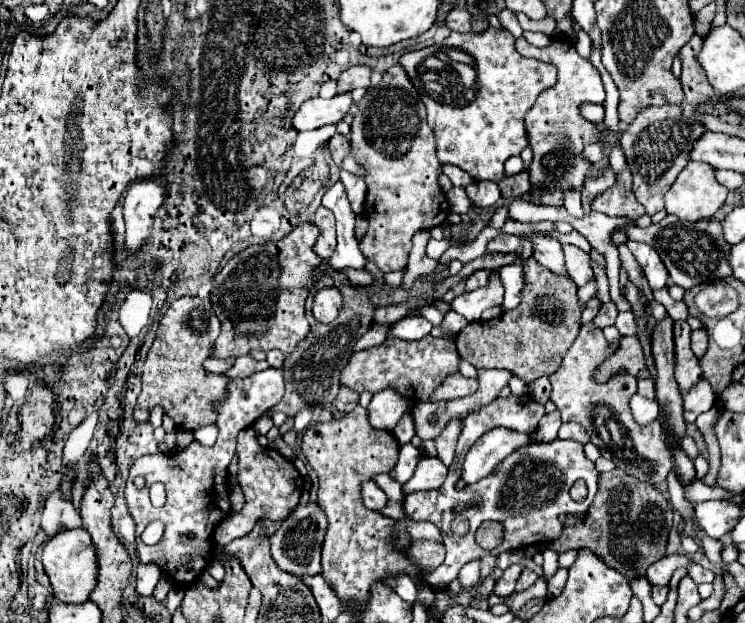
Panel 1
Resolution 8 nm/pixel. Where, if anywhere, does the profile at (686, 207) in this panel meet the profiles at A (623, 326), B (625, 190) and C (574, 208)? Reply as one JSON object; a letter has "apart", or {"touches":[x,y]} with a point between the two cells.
{"A":"apart","B":"apart","C":"apart"}

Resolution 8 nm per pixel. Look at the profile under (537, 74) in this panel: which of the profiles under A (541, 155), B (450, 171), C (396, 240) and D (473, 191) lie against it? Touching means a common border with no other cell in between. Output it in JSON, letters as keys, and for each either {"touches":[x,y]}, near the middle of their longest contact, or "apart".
{"A":{"touches":[542,90]},"B":{"touches":[460,168]},"C":{"touches":[426,111]},"D":{"touches":[490,181]}}

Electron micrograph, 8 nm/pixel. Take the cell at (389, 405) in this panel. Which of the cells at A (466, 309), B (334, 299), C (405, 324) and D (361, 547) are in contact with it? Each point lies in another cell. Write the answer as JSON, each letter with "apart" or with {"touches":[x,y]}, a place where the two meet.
{"A":"apart","B":"apart","C":"apart","D":{"touches":[373,425]}}

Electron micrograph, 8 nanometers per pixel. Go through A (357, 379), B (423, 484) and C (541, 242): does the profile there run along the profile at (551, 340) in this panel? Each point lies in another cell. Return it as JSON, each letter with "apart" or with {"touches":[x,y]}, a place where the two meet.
{"A":{"touches":[457,350]},"B":"apart","C":{"touches":[548,268]}}

